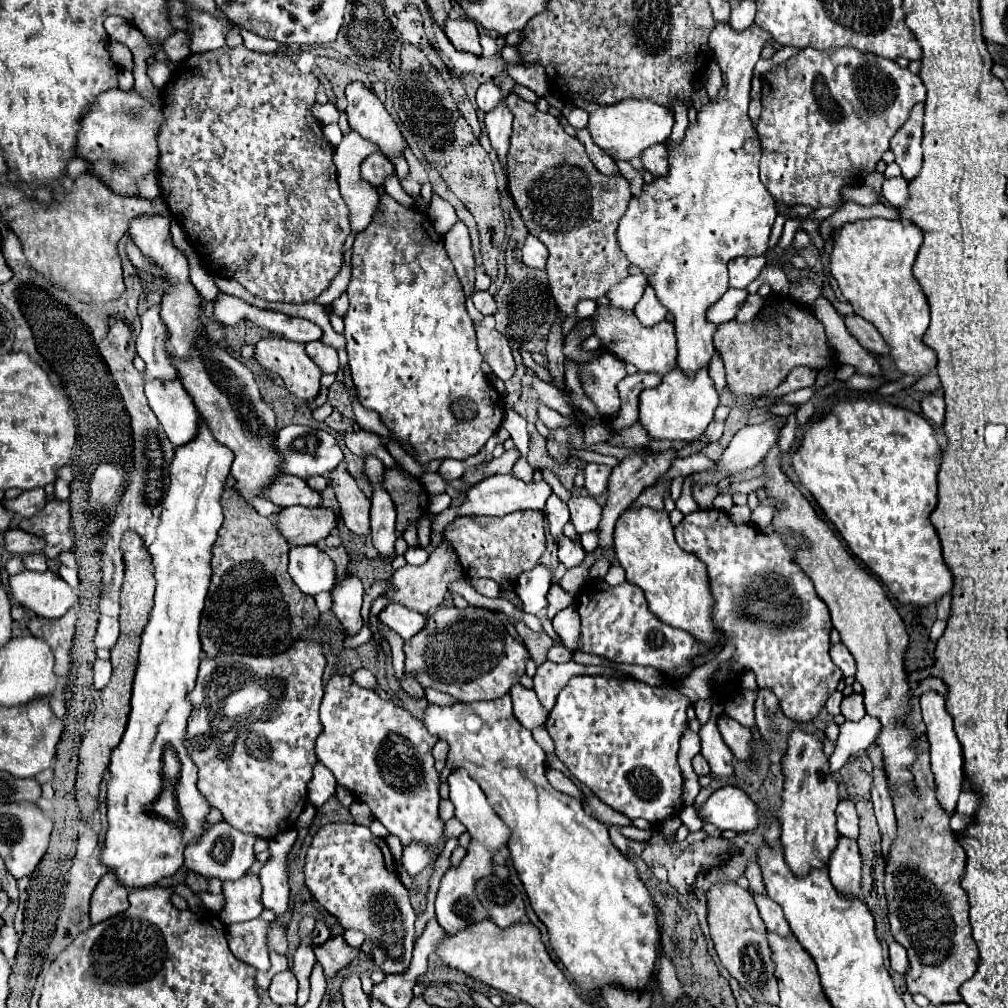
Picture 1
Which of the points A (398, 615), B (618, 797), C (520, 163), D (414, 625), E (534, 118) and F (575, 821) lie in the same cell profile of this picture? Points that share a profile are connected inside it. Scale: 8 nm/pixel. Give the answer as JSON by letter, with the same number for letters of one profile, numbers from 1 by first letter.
{"A":1,"B":2,"C":3,"D":1,"E":3,"F":4}

